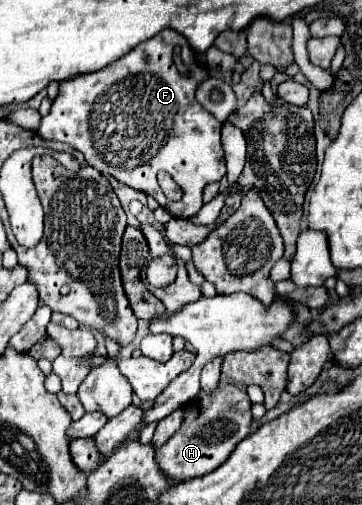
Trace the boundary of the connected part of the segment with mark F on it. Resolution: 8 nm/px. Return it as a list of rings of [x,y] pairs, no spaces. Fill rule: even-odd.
[[[165,29],[153,39],[131,49],[127,55],[123,55],[115,63],[95,73],[77,75],[75,79],[61,83],[59,95],[55,97],[49,115],[41,119],[37,133],[43,139],[71,145],[73,149],[81,151],[87,163],[95,167],[97,171],[109,173],[117,181],[155,197],[157,203],[163,209],[167,209],[175,219],[191,219],[203,207],[201,195],[203,195],[205,185],[215,183],[225,175],[225,157],[223,157],[223,147],[221,147],[223,125],[209,111],[205,111],[199,103],[195,103],[195,87],[199,81],[207,77],[209,77],[209,71],[197,65],[193,49],[189,47],[187,39],[183,39],[183,35],[179,35],[177,31]],[[175,47],[181,49],[179,59],[187,67],[187,73],[181,73],[173,61]],[[159,171],[167,171],[173,177],[173,181],[183,189],[183,199],[179,203],[173,203],[163,195],[157,183]]]

